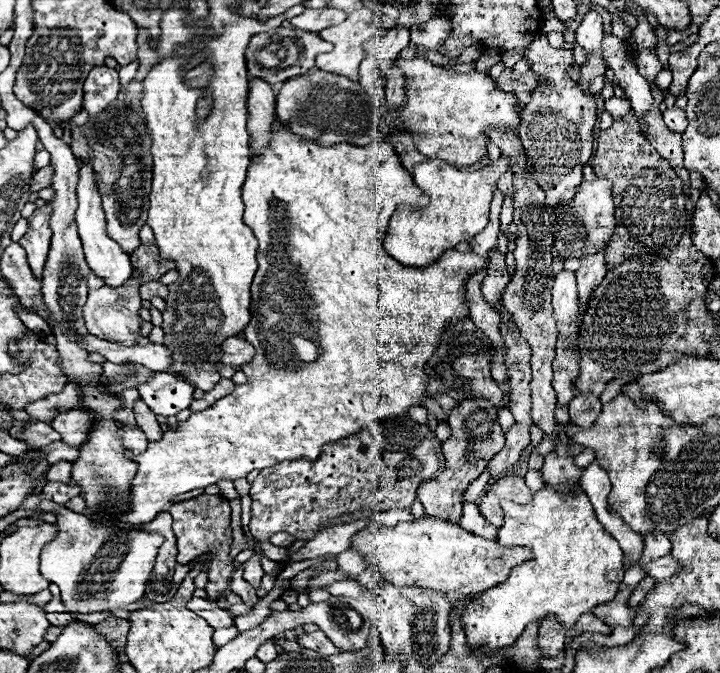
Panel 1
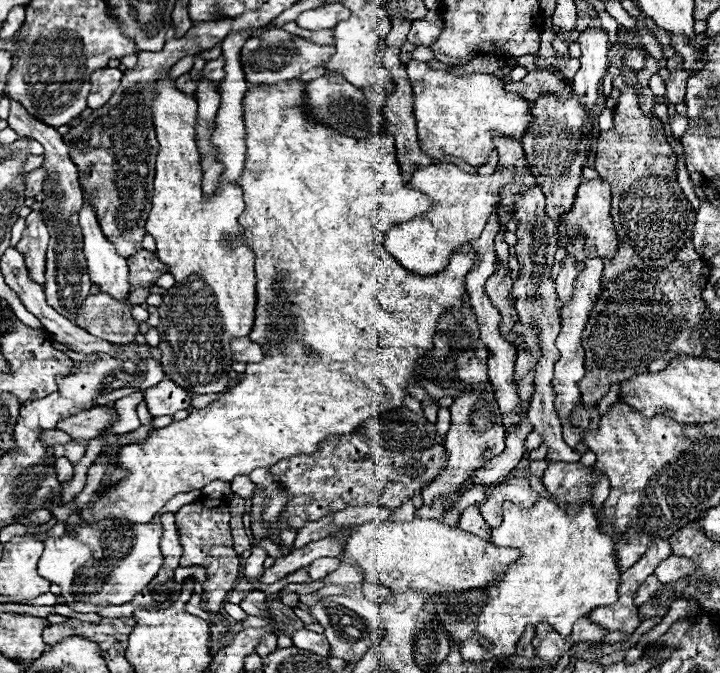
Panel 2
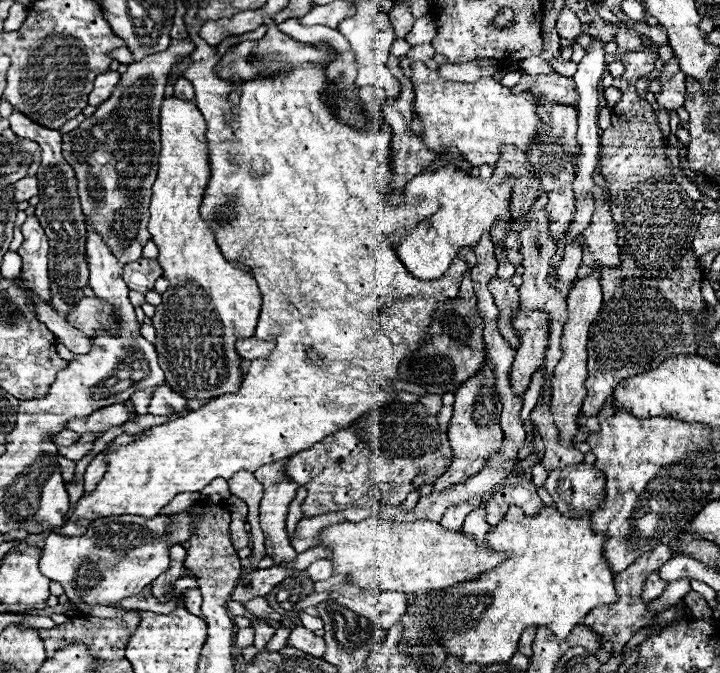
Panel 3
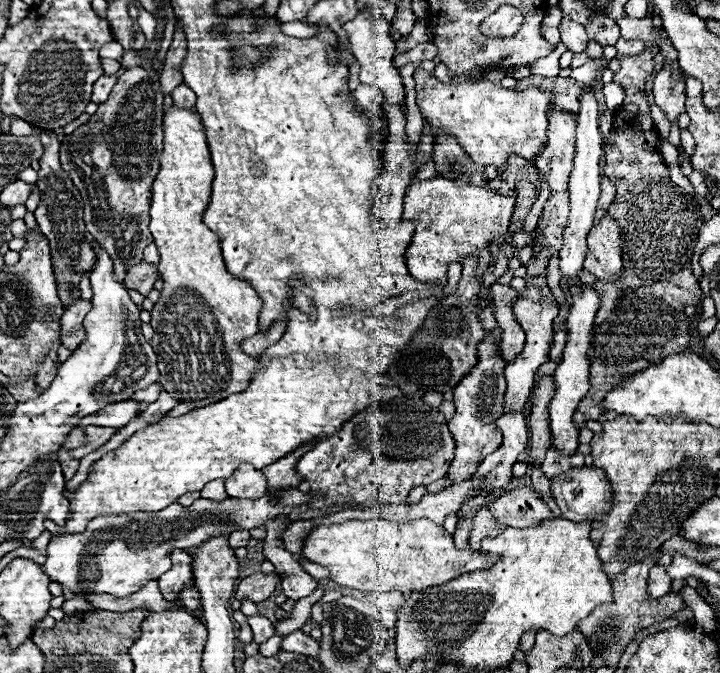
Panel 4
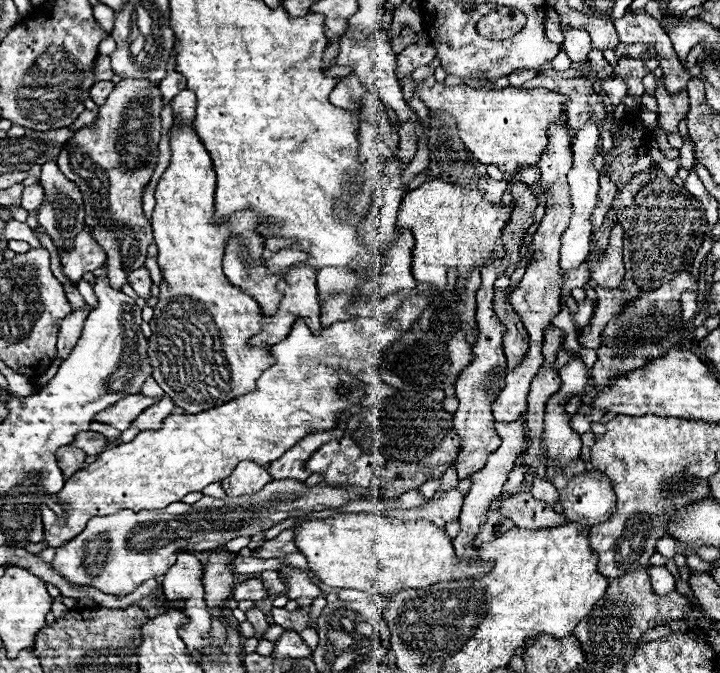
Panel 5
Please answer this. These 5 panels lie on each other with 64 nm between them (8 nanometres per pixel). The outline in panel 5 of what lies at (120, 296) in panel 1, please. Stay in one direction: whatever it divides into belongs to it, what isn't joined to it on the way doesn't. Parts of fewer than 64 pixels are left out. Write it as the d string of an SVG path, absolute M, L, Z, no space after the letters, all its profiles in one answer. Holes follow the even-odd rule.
M74 310L68 318L62 320L60 324L60 336L57 340L56 360L66 360L72 352L72 348L80 340L80 330L86 320L86 310Z

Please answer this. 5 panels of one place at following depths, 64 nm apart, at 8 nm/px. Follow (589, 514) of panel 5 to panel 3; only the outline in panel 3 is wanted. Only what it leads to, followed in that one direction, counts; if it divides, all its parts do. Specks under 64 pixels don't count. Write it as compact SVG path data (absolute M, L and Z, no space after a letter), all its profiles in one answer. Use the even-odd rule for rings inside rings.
M588 464L550 472L544 488L554 498L558 512L568 518L592 514L606 502L604 472Z

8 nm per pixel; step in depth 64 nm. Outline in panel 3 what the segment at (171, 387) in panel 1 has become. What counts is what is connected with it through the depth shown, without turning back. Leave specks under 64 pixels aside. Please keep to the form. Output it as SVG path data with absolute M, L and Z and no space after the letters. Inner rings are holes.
M166 384L156 388L152 400L150 400L150 406L148 406L148 414L154 414L154 416L168 416L168 414L174 414L174 412L180 412L182 408L186 406L186 398L178 396L176 392L172 392Z

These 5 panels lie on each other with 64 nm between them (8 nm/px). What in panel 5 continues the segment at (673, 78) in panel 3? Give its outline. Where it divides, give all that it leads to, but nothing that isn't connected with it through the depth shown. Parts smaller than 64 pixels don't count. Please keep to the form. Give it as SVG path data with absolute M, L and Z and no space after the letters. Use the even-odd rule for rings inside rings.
M662 84L656 90L656 100L658 100L658 130L662 130L666 136L678 132L678 124L688 112L688 94L682 90L670 96Z

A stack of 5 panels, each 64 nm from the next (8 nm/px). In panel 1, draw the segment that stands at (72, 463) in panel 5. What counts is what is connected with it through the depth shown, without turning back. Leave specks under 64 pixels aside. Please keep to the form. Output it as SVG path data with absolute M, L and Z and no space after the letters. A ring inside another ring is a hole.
M66 460L52 464L52 468L48 472L48 480L50 482L70 482L72 480L72 464Z

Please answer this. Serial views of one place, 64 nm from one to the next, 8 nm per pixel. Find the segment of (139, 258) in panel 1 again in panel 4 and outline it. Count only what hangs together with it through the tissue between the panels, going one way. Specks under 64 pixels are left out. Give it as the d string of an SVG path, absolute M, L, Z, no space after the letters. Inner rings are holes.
M142 262L142 264L136 264L134 268L130 268L130 272L126 272L124 286L130 288L130 290L140 292L142 296L148 296L148 292L154 288L156 276L158 276L156 266Z

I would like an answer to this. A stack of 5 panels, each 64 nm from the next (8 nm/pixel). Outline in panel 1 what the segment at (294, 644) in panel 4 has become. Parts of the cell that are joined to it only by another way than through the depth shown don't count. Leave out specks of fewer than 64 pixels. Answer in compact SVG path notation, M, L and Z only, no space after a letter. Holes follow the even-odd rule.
M312 632L312 634L302 634L298 636L298 644L310 650L318 650L320 654L336 654L338 648L326 638L324 632Z

